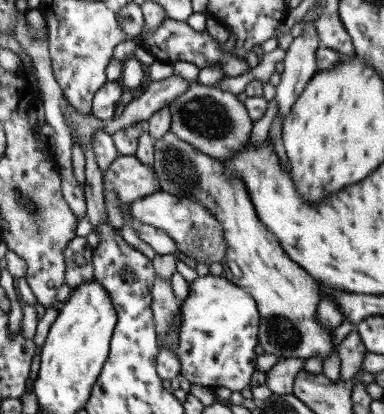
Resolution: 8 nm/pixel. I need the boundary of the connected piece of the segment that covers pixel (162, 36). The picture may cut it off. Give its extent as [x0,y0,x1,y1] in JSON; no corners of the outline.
[142,17,250,76]

